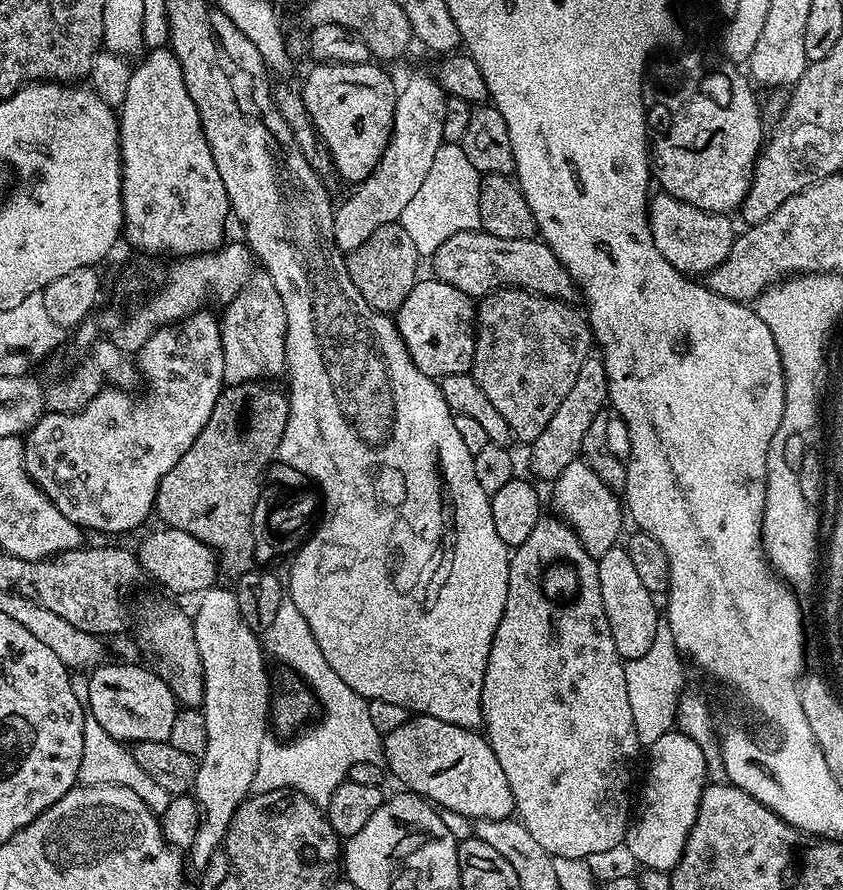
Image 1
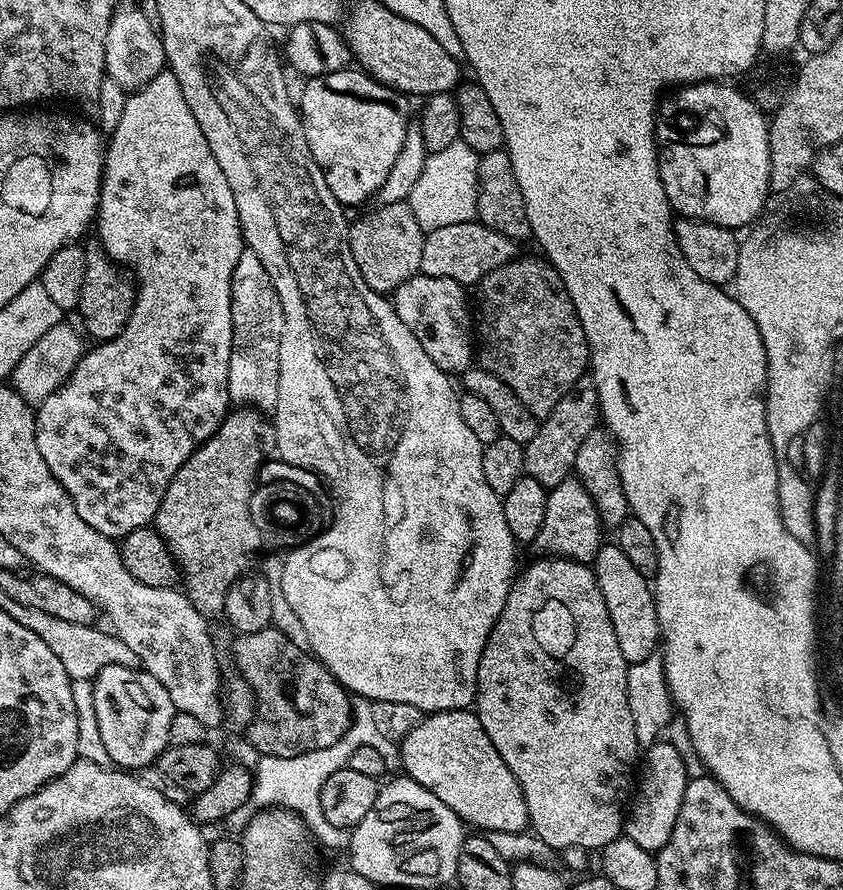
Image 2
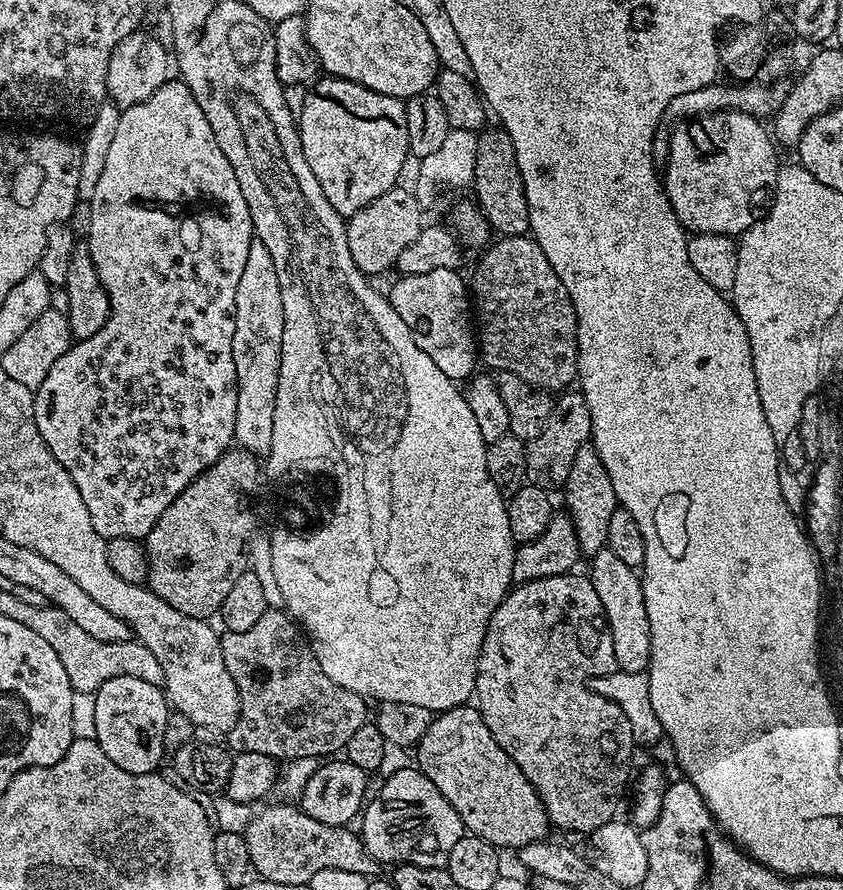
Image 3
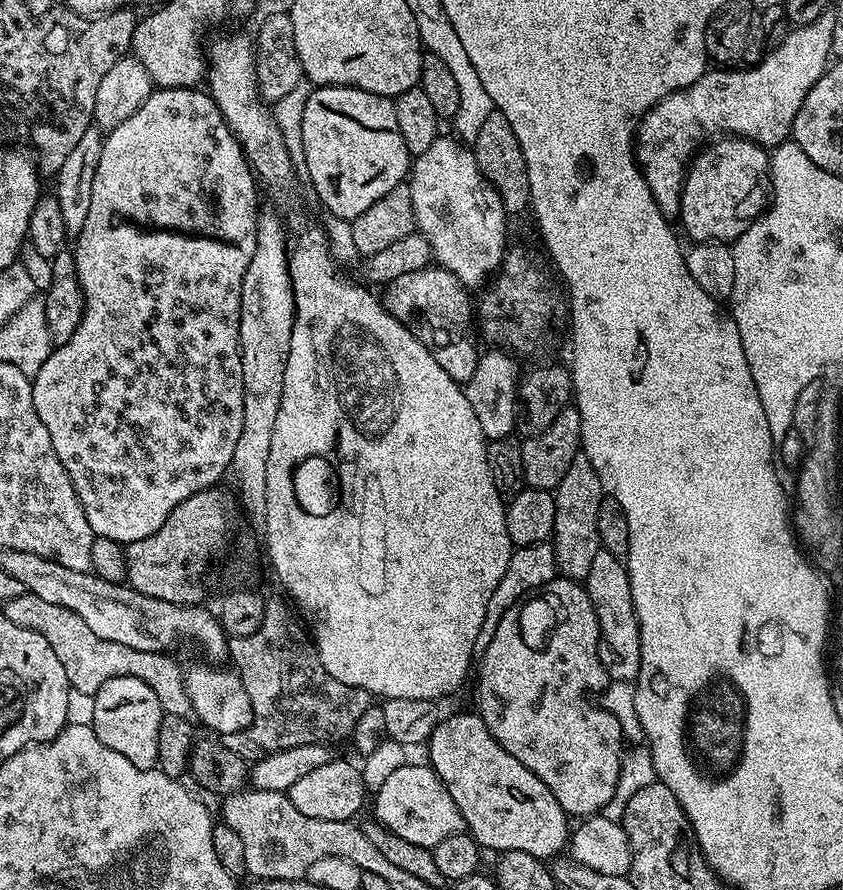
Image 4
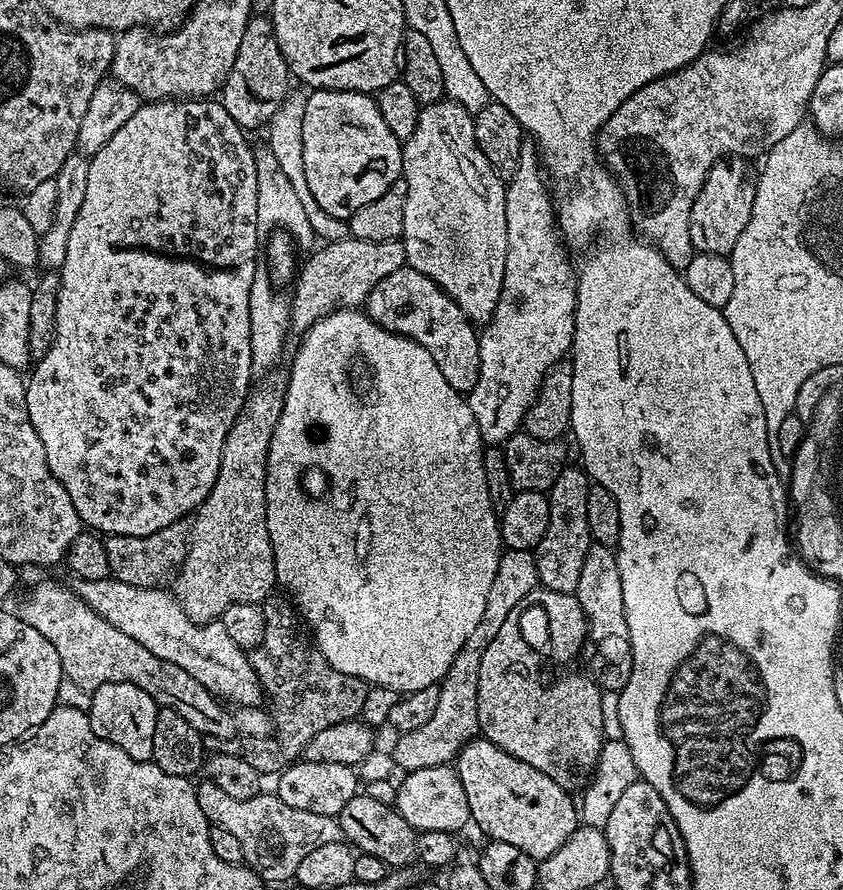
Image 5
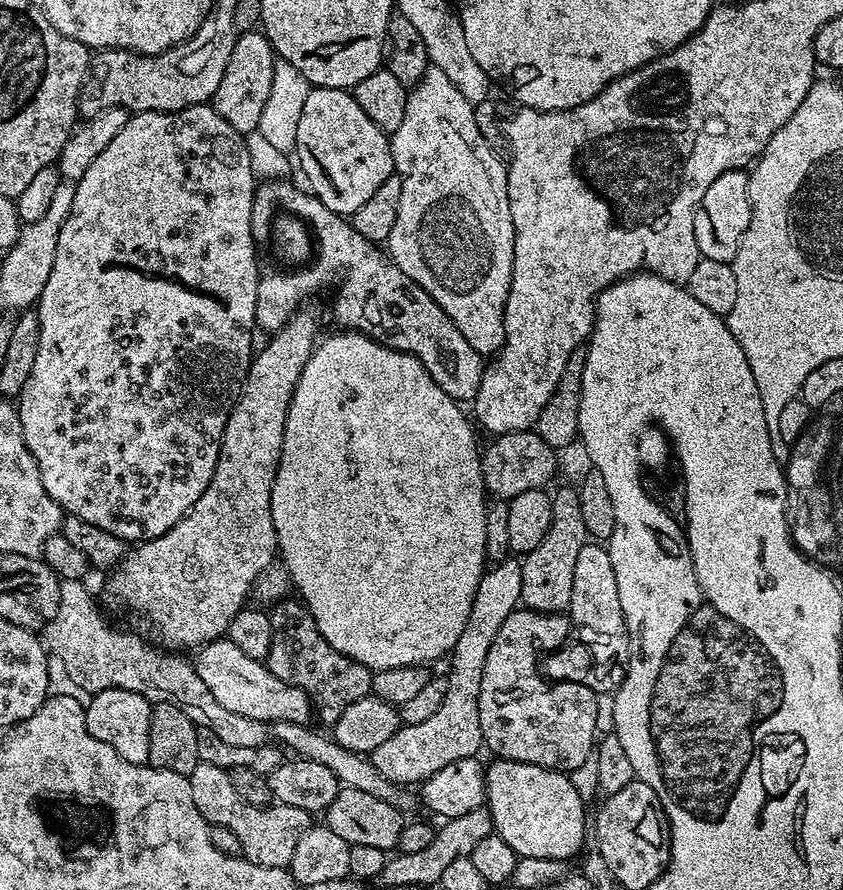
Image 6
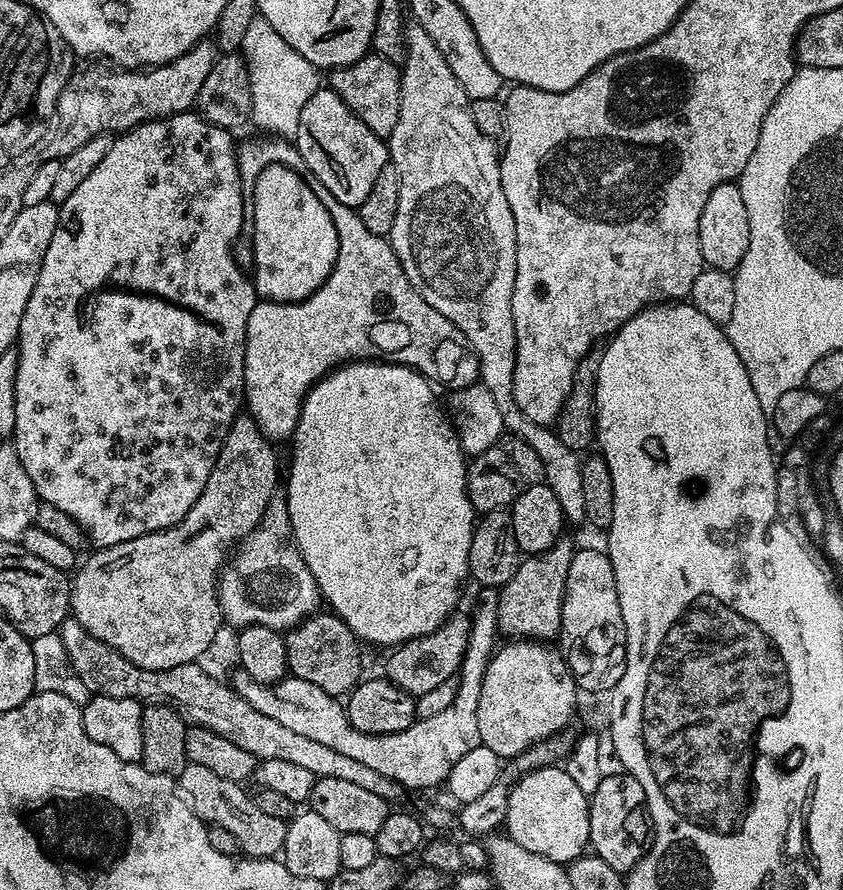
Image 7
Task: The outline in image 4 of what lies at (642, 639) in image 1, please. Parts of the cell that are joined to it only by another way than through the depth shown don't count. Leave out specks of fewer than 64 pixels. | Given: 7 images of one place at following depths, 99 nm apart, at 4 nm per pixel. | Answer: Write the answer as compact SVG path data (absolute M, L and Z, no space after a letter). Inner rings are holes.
M600 547L598 554L594 554L594 563L590 566L586 587L590 602L594 606L594 614L598 614L602 641L600 661L609 681L635 681L640 669L640 631L638 618L634 614L634 598L630 598L627 563L621 557Z

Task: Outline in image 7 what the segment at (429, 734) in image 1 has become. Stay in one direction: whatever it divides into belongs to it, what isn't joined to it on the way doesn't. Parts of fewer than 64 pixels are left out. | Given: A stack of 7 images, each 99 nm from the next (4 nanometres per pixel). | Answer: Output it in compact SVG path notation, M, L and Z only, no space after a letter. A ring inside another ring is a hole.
M563 767L534 770L510 790L503 822L506 835L533 854L542 854L542 858L550 858L556 864L567 866L585 855L589 847L589 799L590 796L578 788Z

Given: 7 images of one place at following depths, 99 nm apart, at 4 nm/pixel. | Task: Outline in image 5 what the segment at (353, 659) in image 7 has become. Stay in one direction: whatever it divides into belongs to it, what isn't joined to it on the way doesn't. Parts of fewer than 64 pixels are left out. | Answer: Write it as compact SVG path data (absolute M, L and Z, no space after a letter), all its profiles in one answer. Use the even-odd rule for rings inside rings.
M279 595L269 596L262 605L266 614L266 635L262 638L262 642L258 642L256 648L251 649L250 659L254 666L254 674L258 674L258 682L264 690L266 704L270 709L274 725L274 739L280 745L281 753L296 752L296 754L300 754L303 753L306 742L310 742L310 738L314 738L314 734L326 730L329 726L337 725L338 722L359 717L370 686L360 678L344 675L341 671L335 670L306 631L293 601Z

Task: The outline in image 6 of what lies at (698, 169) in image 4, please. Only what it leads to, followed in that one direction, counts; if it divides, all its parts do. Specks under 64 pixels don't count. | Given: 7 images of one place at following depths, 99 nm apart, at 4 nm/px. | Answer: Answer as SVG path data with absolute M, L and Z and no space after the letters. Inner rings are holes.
M744 170L727 172L714 178L706 194L702 194L702 202L694 214L694 238L703 259L731 264L738 254L738 246L742 246L742 234L746 234L752 217L748 177L749 173Z

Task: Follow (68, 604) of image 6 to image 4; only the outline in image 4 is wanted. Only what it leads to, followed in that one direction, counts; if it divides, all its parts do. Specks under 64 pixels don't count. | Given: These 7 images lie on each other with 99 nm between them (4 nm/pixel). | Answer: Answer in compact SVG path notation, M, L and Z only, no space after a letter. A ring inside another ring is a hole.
M23 592L18 598L3 601L2 610L6 614L6 618L10 618L10 622L14 622L14 626L34 630L38 634L42 634L42 638L46 638L46 642L50 642L50 646L54 646L54 654L58 654L58 662L62 662L62 666L66 670L69 689L82 690L82 694L95 696L96 691L102 686L102 682L106 682L110 678L138 678L142 682L146 682L146 686L150 686L150 690L154 690L154 694L158 694L158 702L165 712L178 714L178 718L193 719L190 694L186 694L184 685L185 669L179 668L171 660L171 655L150 650L134 650L131 646L122 646L119 642L106 642L106 638L98 638L98 634L94 634L94 630L90 630L90 626L86 626L86 622L82 622L82 618L78 618L78 614L74 610L66 610L66 606L46 602L45 599L38 598L29 592Z

